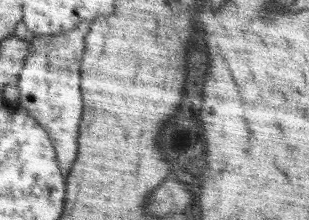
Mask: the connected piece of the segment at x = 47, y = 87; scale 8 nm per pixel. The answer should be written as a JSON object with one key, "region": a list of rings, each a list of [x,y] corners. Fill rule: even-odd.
{"region":[[[85,21],[75,29],[55,35],[31,36],[26,66],[21,70],[21,76],[16,83],[19,89],[18,103],[47,131],[59,159],[63,177],[67,177],[69,167],[78,152],[78,135],[83,113],[80,66],[85,52],[85,36],[89,30],[90,23]]]}

